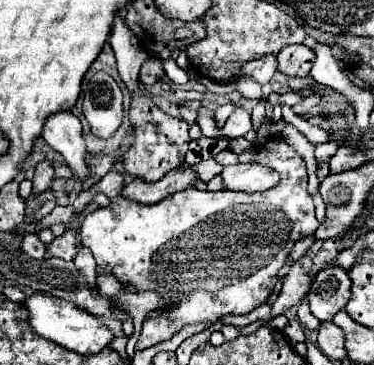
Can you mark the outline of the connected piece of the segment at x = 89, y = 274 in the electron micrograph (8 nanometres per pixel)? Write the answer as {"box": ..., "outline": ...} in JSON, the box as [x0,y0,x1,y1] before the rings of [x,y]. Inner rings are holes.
{"box":[75,247,97,285],"outline":[[[83,247],[79,249],[79,253],[77,253],[77,257],[75,257],[75,265],[77,265],[79,271],[83,271],[85,279],[87,279],[91,285],[95,285],[95,273],[97,273],[97,269],[95,269],[95,259],[91,257],[89,249],[83,249]]]}

